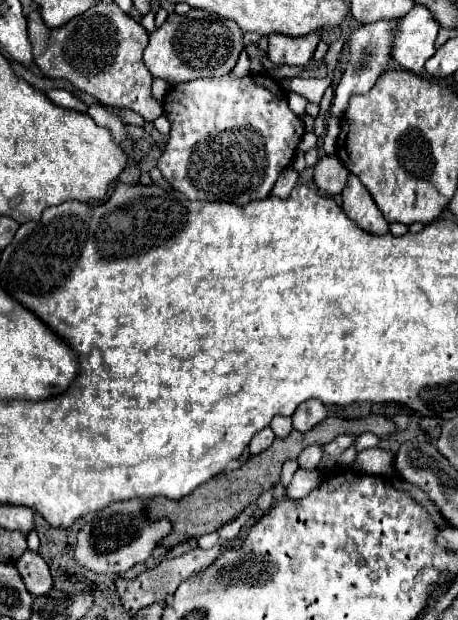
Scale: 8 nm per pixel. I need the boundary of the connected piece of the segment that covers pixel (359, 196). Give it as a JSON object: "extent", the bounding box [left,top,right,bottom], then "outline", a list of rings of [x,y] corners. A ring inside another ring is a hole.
{"extent":[343,174,389,236],"outline":[[[351,174],[345,188],[343,188],[343,210],[345,214],[365,232],[383,236],[389,232],[389,224],[385,222],[383,214],[377,210],[377,204],[373,202],[369,190],[363,186],[363,182]]]}

